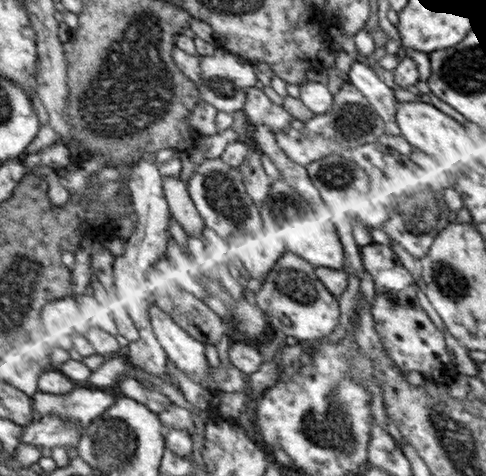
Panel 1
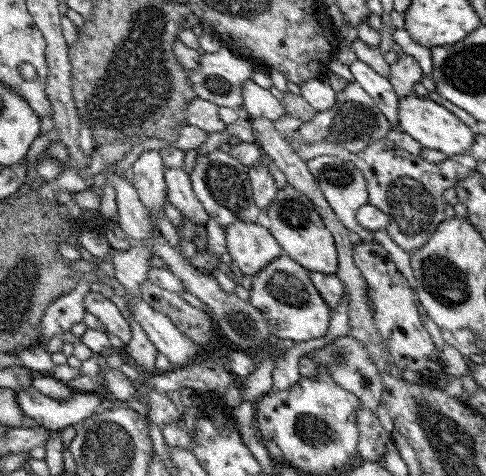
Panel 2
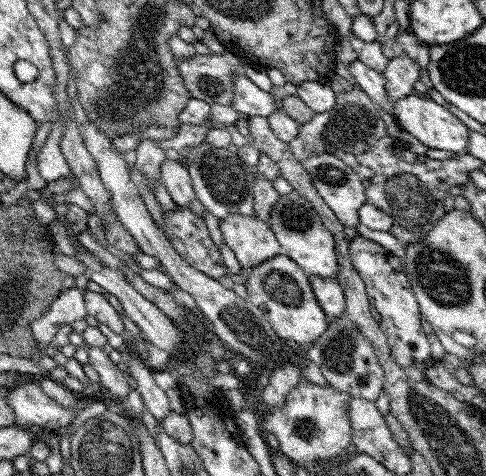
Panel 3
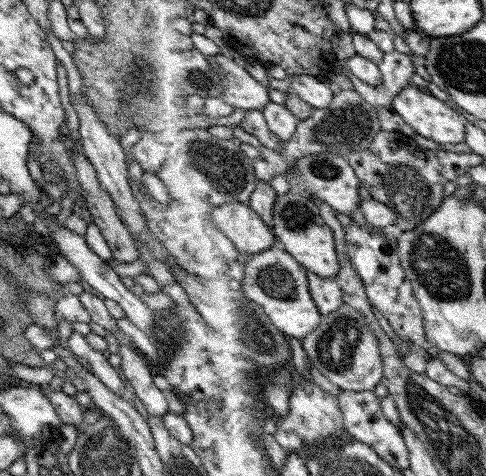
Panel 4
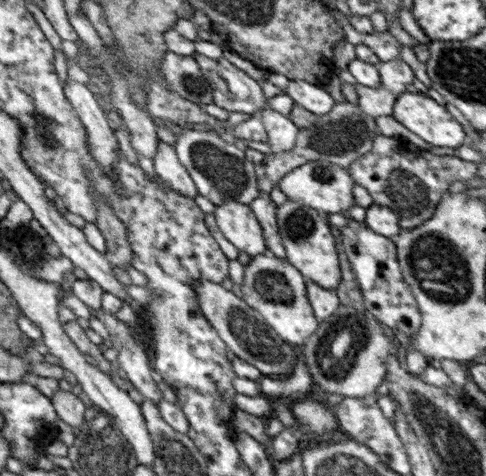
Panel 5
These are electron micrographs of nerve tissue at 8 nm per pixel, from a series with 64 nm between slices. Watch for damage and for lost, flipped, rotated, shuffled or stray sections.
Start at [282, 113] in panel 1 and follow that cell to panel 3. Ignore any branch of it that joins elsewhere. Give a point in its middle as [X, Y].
[248, 99]

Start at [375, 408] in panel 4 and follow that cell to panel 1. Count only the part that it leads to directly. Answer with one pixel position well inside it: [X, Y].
[384, 455]

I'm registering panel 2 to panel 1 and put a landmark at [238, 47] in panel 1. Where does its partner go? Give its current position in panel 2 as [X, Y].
[243, 45]

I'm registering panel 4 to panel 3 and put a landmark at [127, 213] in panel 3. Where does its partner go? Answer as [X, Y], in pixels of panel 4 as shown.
[128, 219]

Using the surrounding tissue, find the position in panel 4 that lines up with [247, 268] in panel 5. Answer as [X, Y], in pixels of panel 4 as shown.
[246, 262]

